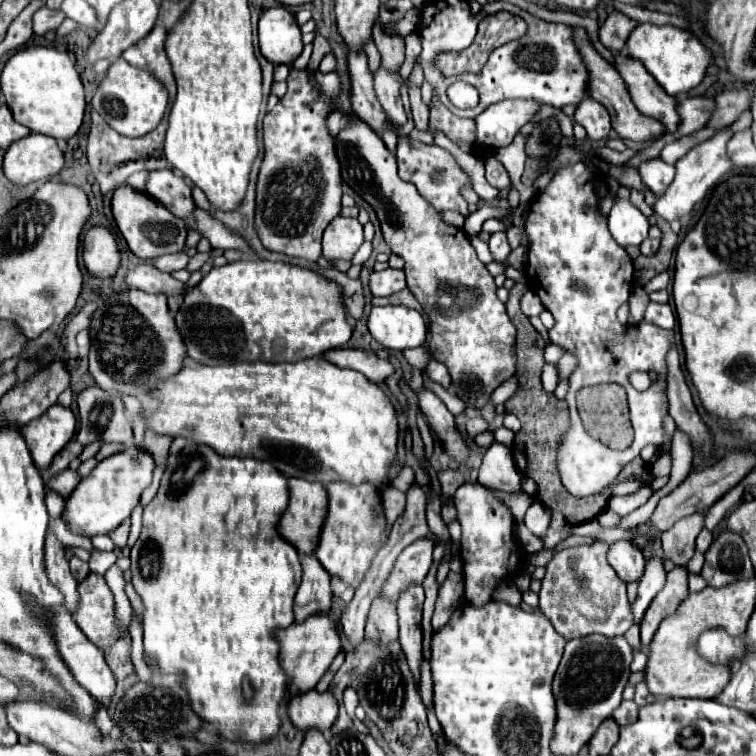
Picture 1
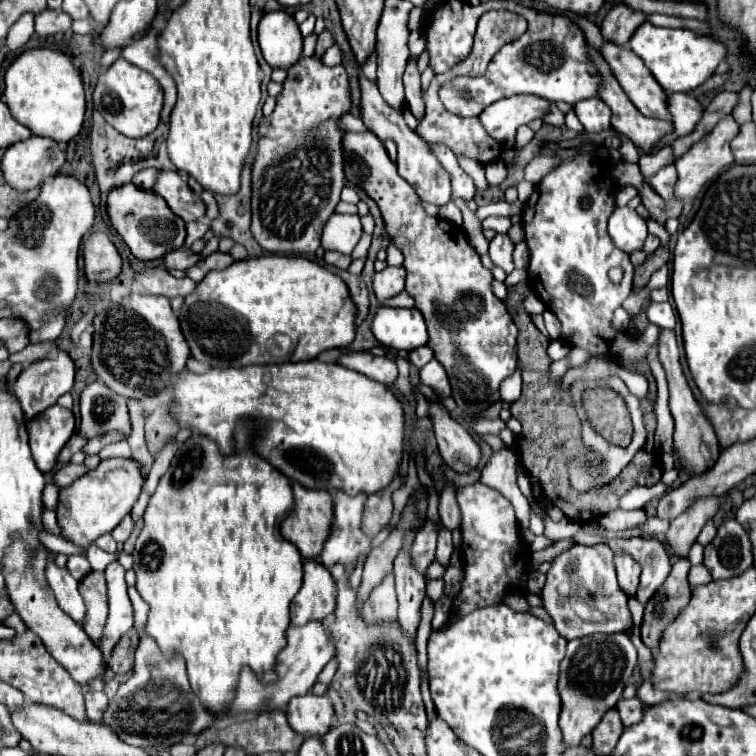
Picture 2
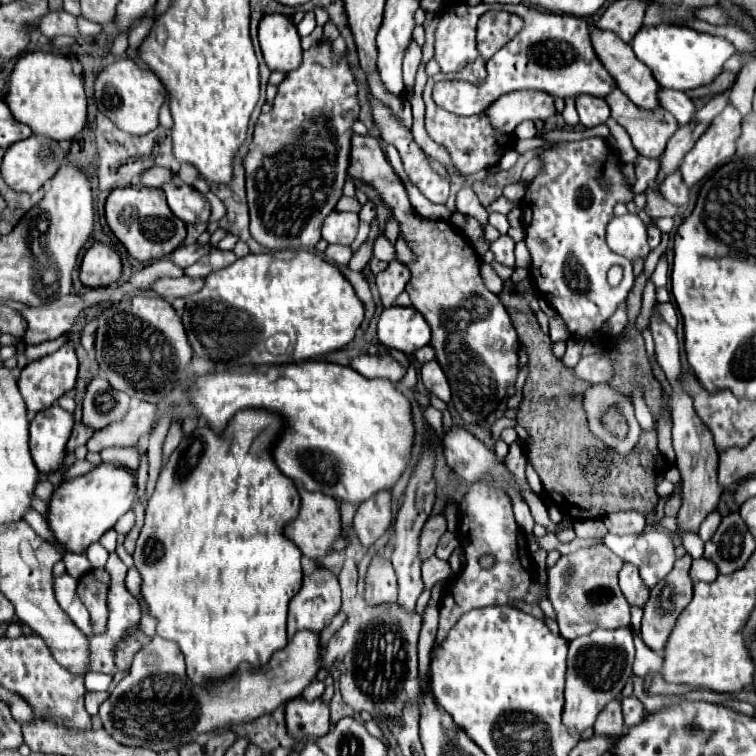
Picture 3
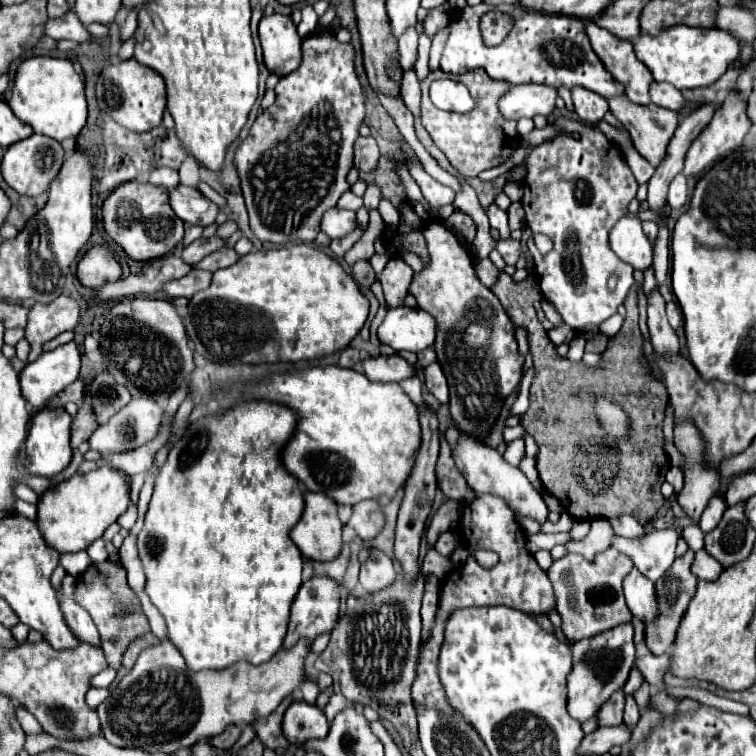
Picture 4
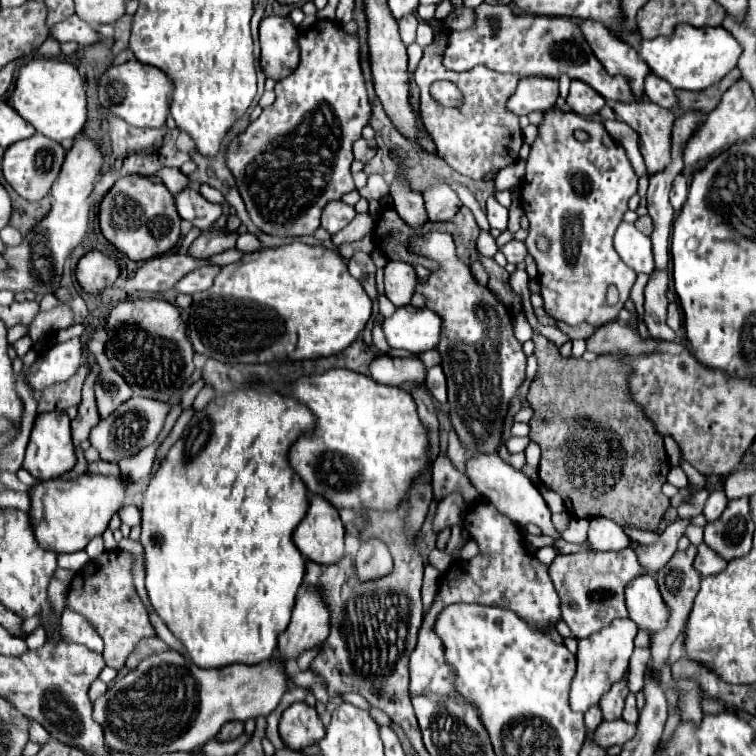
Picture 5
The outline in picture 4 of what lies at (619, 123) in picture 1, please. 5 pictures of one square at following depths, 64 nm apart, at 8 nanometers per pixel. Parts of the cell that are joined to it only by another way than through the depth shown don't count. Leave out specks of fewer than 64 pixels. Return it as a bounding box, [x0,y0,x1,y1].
[608,96,678,168]

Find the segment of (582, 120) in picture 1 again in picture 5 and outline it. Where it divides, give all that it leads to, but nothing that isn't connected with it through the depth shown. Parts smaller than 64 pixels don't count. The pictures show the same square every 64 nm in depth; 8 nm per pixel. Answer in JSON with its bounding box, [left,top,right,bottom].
[566,80,606,116]

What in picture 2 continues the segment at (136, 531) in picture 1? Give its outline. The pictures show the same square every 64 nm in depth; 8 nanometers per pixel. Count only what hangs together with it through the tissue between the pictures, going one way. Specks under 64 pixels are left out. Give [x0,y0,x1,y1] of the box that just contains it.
[131,484,150,523]

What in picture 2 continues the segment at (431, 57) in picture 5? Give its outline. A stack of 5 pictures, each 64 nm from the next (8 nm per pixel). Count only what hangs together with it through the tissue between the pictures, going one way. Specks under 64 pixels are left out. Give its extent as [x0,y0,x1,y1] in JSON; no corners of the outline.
[418,58,502,164]

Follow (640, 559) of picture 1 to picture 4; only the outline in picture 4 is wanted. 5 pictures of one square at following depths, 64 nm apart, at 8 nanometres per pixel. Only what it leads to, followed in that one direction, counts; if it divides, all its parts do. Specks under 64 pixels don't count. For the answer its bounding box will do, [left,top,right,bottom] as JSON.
[624,570,658,622]

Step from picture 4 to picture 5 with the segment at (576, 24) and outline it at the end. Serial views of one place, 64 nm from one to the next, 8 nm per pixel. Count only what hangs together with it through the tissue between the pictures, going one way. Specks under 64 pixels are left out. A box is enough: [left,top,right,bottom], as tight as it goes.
[444,4,636,102]

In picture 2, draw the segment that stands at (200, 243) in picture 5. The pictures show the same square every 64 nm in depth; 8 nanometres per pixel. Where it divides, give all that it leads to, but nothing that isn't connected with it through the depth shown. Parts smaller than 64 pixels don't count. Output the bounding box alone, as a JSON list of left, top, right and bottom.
[162,248,200,270]

